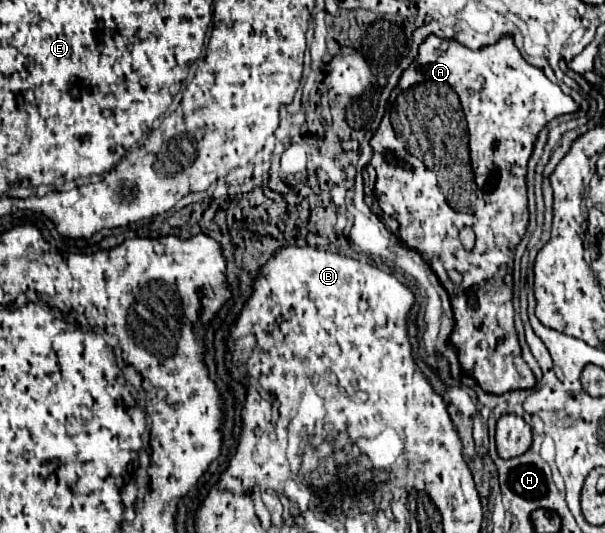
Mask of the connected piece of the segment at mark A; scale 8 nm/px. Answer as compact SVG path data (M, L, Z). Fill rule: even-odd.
M428 36L428 40L420 46L416 62L402 74L398 88L391 92L388 103L394 106L382 118L378 132L370 140L374 148L374 158L370 164L376 164L374 168L378 168L374 200L378 202L382 214L388 214L400 222L400 240L430 260L432 270L448 290L456 322L450 340L458 350L464 372L468 372L482 386L482 390L494 394L534 388L536 378L522 360L512 308L514 248L520 244L528 226L524 176L538 132L552 118L576 112L576 102L566 96L558 84L550 82L540 68L528 64L514 46L512 38L502 38L494 46L482 50L468 50L456 40ZM464 224L470 224L476 234L476 246L470 252L458 238ZM448 270L460 272L462 282L454 284L448 278Z

